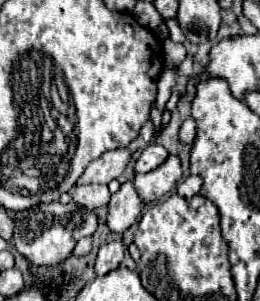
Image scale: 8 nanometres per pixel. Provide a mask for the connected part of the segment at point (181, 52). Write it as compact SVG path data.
M167 39L167 41L163 43L163 49L165 49L165 63L167 63L169 69L177 69L177 65L179 65L179 63L185 59L185 55L187 55L185 47L183 47L181 43L173 43L171 39Z

